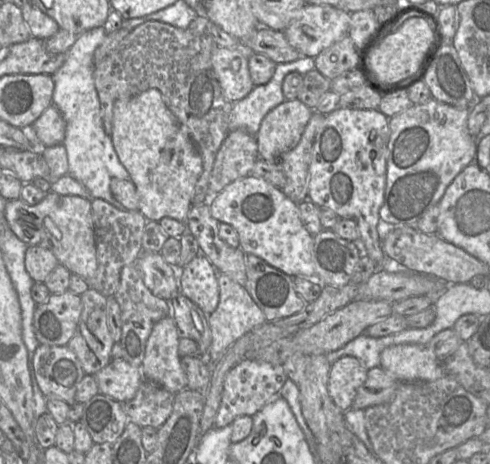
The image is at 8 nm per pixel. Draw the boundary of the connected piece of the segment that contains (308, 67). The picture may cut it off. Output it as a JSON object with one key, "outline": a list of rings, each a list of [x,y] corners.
{"outline":[[[300,57],[299,59],[277,64],[271,80],[264,85],[257,85],[242,100],[233,103],[229,120],[229,132],[242,129],[256,135],[264,117],[286,99],[282,91],[284,78],[289,73],[302,75],[315,69],[315,58]]]}

